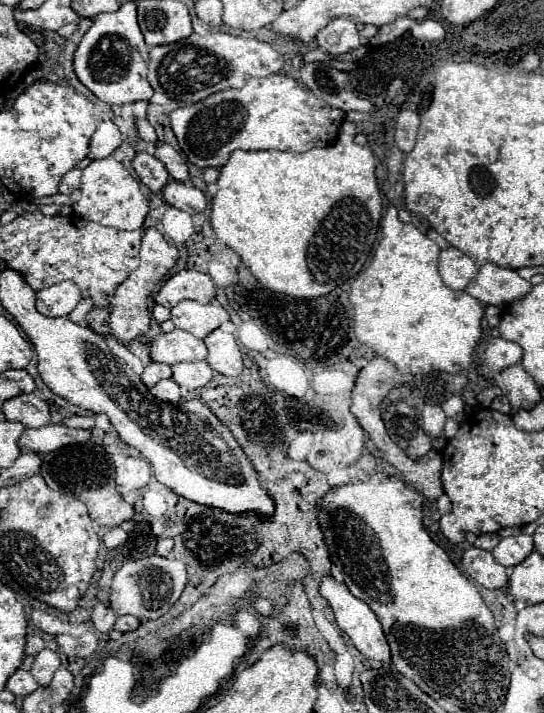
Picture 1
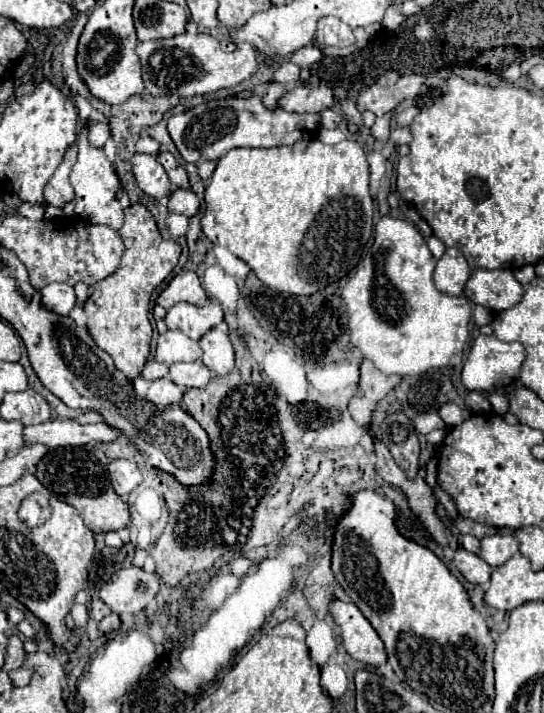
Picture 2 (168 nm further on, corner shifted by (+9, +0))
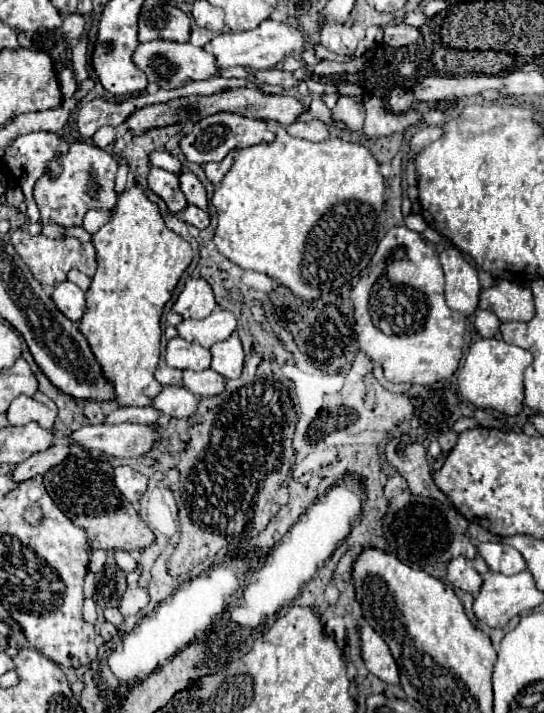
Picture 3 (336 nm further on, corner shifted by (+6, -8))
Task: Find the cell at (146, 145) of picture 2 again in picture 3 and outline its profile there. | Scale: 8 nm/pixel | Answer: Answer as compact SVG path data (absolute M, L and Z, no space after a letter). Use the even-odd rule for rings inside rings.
M157 149L149 155L149 161L151 165L155 167L161 167L165 171L171 171L171 173L181 173L181 163L179 159L175 159L173 155L169 155L165 149Z

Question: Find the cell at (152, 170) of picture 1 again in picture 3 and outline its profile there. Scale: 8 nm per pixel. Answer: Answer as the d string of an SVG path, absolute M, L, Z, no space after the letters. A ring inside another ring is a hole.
M151 167L147 183L149 183L149 189L167 203L171 213L181 213L185 209L187 199L179 189L179 179L175 173L169 173L159 167Z

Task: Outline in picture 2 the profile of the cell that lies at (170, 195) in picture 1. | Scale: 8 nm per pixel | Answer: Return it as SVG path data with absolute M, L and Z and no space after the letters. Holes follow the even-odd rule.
M176 189L168 199L168 209L186 217L194 217L200 211L200 201L190 189Z

